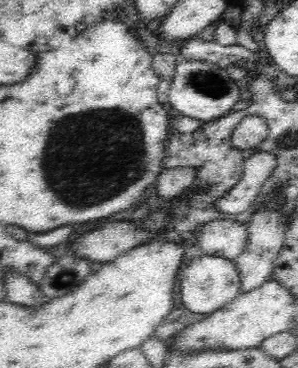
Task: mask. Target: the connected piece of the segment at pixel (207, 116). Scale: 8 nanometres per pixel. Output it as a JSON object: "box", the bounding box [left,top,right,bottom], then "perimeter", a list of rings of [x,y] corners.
{"box":[167,59,240,123],"perimeter":[[[179,59],[172,76],[167,106],[176,108],[184,116],[209,123],[227,115],[238,101],[240,101],[240,87],[230,77],[225,67],[218,67],[201,60]]]}

